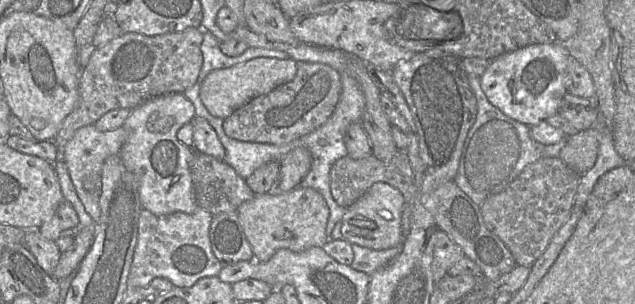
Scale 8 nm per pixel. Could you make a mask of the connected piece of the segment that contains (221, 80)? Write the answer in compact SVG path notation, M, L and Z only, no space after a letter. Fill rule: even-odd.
M255 58L242 64L211 71L200 87L200 100L215 117L226 119L253 98L268 94L276 87L294 79L297 62L291 58Z

